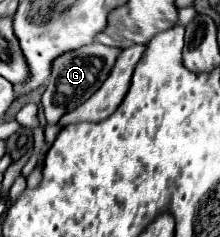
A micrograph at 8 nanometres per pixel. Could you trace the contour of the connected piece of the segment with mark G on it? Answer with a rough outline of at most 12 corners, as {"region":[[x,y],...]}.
{"region":[[90,44],[52,64],[42,106],[48,126],[88,100],[118,48]]}

